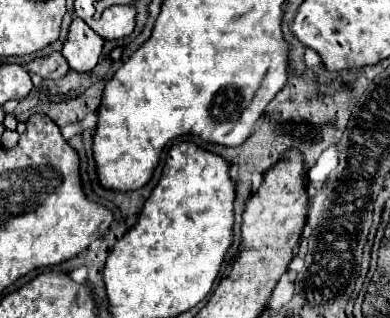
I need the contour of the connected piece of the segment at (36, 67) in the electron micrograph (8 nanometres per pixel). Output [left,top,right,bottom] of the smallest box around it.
[27,53,69,79]

